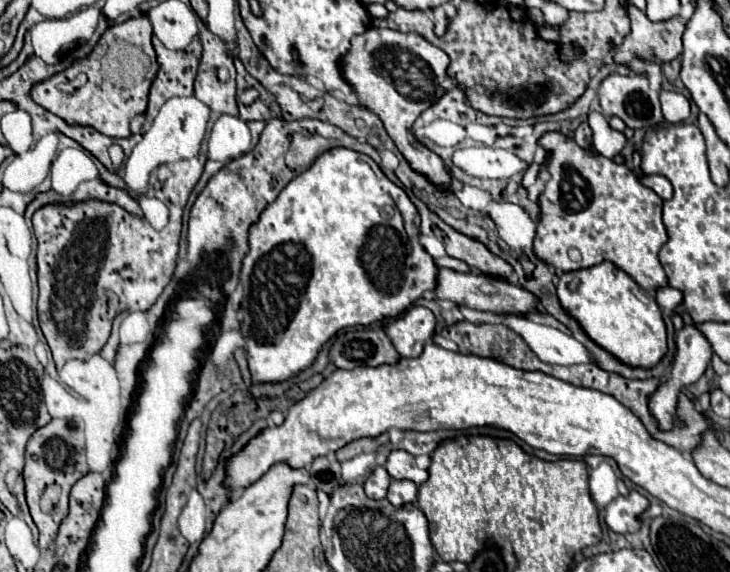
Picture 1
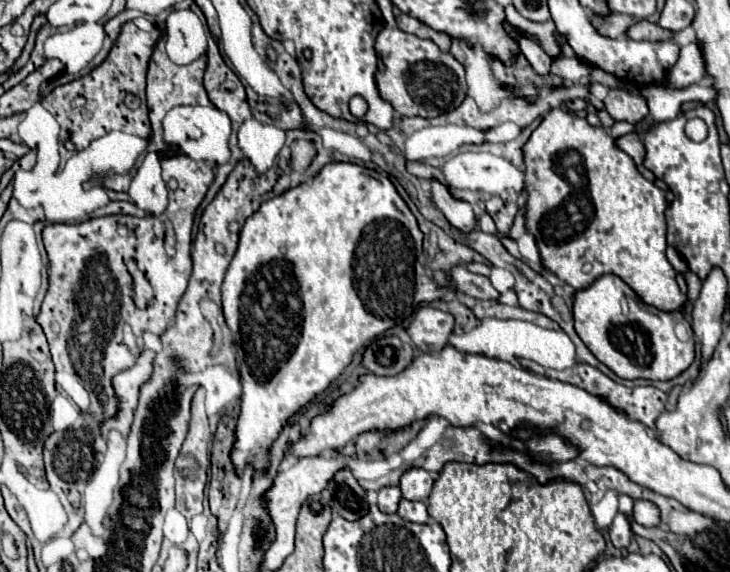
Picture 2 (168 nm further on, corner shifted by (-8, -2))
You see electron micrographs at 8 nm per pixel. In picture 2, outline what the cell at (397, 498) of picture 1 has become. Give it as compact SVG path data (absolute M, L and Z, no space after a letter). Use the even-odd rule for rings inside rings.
M402 499L400 507L398 507L398 515L406 521L412 521L412 523L428 523L428 519L430 519L424 501Z

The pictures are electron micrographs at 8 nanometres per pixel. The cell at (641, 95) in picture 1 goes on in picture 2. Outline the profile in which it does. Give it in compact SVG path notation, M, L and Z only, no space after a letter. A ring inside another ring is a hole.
M610 89L604 99L604 105L614 121L628 121L636 125L648 115L646 99L642 95L628 93L626 89Z

